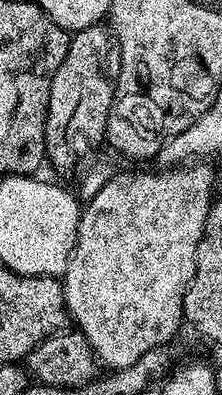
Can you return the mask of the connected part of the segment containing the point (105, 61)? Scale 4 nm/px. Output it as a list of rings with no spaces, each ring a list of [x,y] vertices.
[[[106,25],[90,26],[84,30],[77,30],[71,34],[71,47],[67,49],[65,60],[61,68],[51,81],[49,100],[47,101],[47,115],[45,116],[45,158],[55,170],[71,170],[98,142],[102,143],[107,129],[107,113],[115,99],[114,81],[119,68],[119,47]]]

